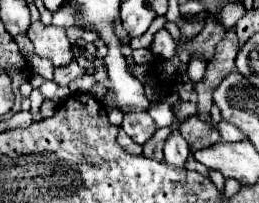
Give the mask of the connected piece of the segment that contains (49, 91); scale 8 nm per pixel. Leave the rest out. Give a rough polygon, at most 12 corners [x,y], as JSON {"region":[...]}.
{"region":[[46,80],[38,90],[57,103],[71,96],[68,86]]}

